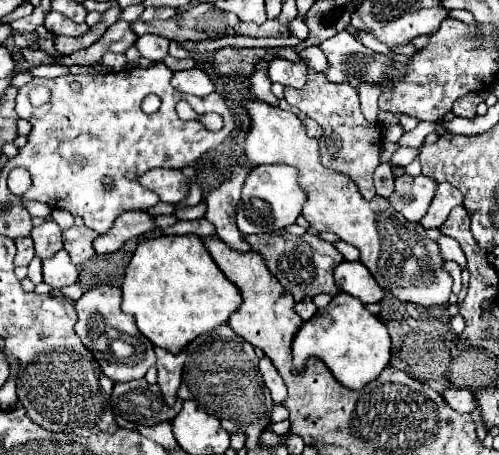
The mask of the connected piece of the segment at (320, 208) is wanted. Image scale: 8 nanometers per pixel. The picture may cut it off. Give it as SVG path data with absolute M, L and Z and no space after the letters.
M250 100L246 104L246 112L250 118L250 130L244 140L244 152L250 164L288 164L298 170L298 184L302 184L302 190L306 192L306 204L302 206L302 216L308 220L312 228L318 232L334 232L340 236L340 240L356 246L362 254L362 264L372 272L376 282L390 294L400 300L408 300L422 306L440 306L448 304L448 296L452 290L452 278L448 272L442 270L442 256L438 252L438 244L430 240L418 224L408 222L400 212L390 208L388 200L382 196L376 196L374 200L364 200L354 182L338 172L332 172L320 164L320 152L318 152L318 140L308 138L302 122L296 114L280 110L278 106L270 106L262 100Z

